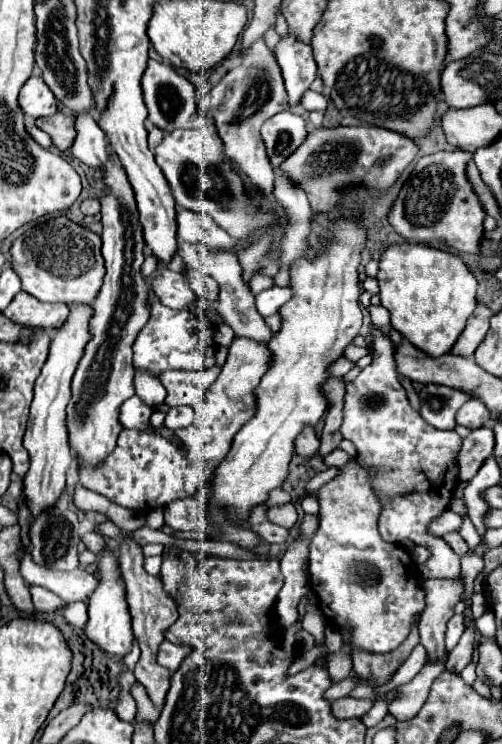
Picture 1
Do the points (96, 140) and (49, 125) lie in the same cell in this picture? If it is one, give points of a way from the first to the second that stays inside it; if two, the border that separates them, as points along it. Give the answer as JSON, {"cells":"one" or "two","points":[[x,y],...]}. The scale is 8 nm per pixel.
{"cells":"two","points":[[69,153],[70,149],[73,147],[73,142],[77,137],[76,126],[74,125],[76,117]]}

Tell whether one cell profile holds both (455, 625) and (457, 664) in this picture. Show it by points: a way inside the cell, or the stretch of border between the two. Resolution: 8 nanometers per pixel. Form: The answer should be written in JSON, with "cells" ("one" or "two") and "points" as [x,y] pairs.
{"cells":"two","points":[[448,651],[451,651],[459,643],[459,640],[461,639],[463,632],[466,630],[467,625]]}

